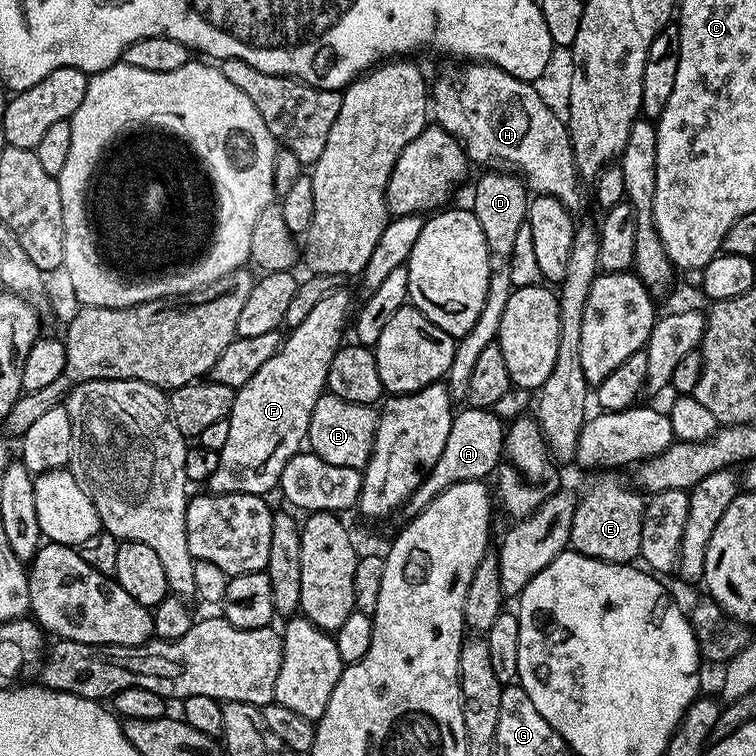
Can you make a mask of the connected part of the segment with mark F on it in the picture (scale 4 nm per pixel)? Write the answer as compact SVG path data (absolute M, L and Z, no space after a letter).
M348 290L331 292L326 294L326 298L322 298L322 302L318 302L318 306L314 306L314 311L308 315L298 326L294 326L283 337L280 351L274 354L274 358L270 358L270 362L265 362L258 370L258 374L254 374L254 378L250 378L250 382L246 382L246 386L236 389L236 397L234 398L234 406L232 412L228 415L230 422L230 434L226 438L226 446L222 449L218 458L218 470L214 470L214 474L210 474L210 478L206 481L206 488L209 493L221 492L222 494L254 494L255 496L267 497L268 491L275 489L282 478L282 470L286 470L286 462L290 462L290 458L294 458L297 452L301 451L302 445L305 443L308 435L308 427L310 426L310 414L314 410L314 402L318 402L318 398L323 396L326 391L326 381L328 371L330 370L330 362L334 358L334 354L342 346L342 341L345 339L344 327L349 327L350 317L354 312L354 304L352 308L352 296Z

